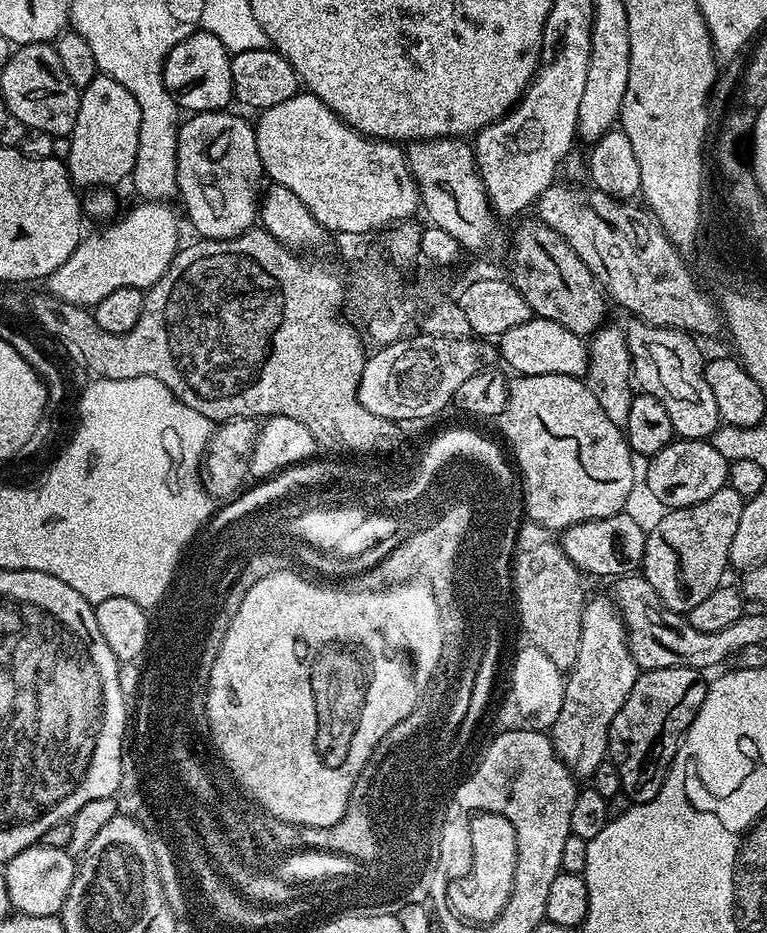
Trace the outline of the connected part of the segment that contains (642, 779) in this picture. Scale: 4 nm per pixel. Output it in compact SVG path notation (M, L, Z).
M670 668L641 671L634 682L634 690L622 702L622 710L614 714L614 722L608 727L608 756L612 765L618 770L618 778L622 778L622 790L629 796L633 804L650 802L660 792L662 782L668 776L668 767L676 757L684 733L694 722L698 710L708 693L709 681L698 669Z

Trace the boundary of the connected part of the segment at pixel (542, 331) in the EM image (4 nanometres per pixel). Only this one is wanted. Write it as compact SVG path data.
M541 316L522 322L522 326L514 326L514 330L506 330L506 334L499 336L498 356L513 368L513 373L522 376L566 374L580 378L588 371L585 341L578 334L566 330L566 326L558 326L558 322L550 322Z

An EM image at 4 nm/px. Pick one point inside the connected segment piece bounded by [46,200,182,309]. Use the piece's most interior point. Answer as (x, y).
(133, 252)

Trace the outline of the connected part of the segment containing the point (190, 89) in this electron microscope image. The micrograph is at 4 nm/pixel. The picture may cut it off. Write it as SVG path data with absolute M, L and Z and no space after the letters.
M195 32L189 39L183 39L170 50L170 54L164 59L164 85L168 95L174 98L176 105L185 113L218 112L229 107L233 103L232 94L232 56L226 46L219 41L214 34Z

